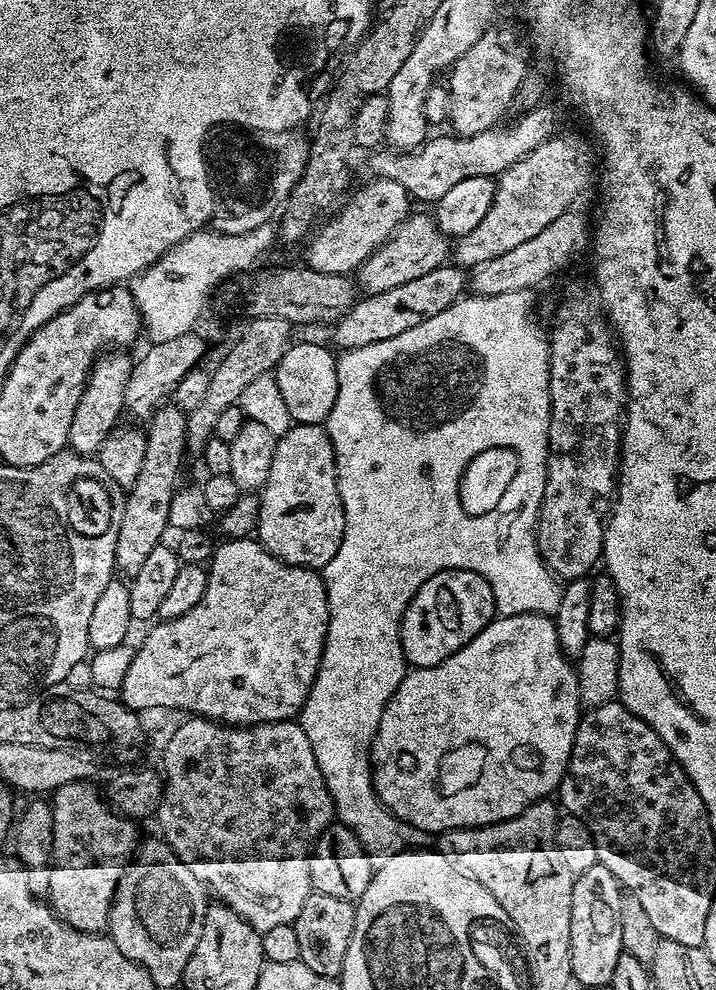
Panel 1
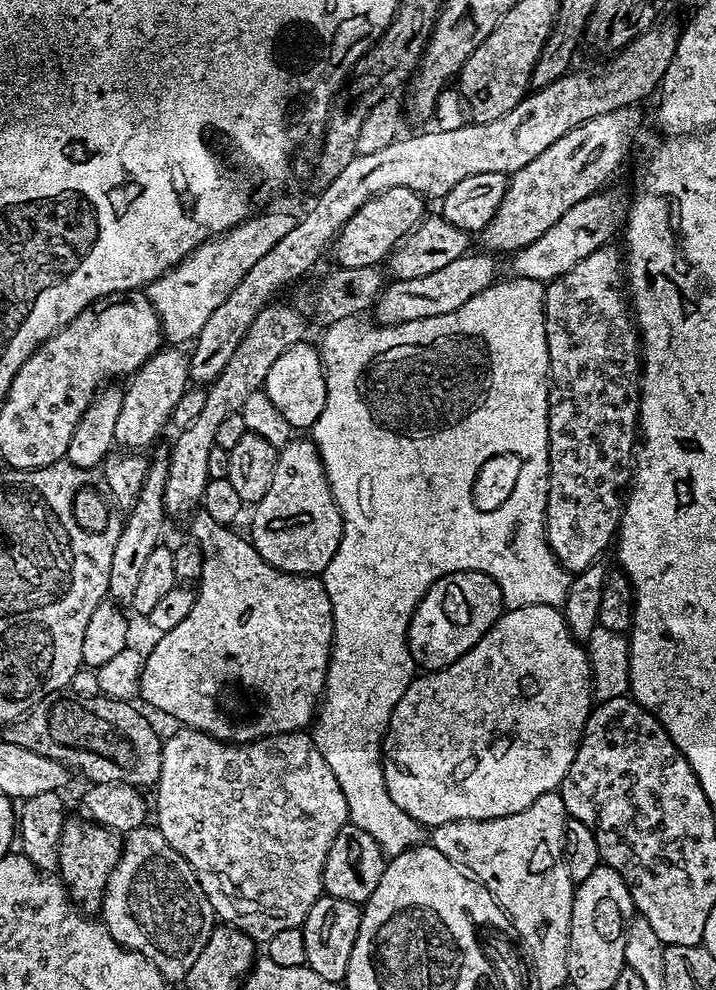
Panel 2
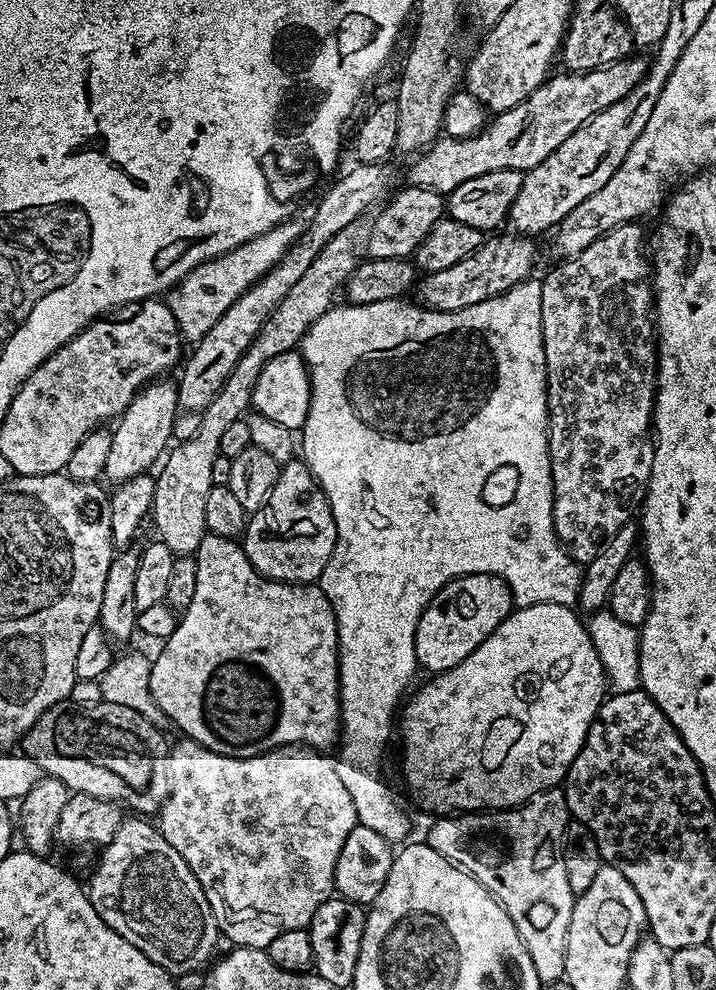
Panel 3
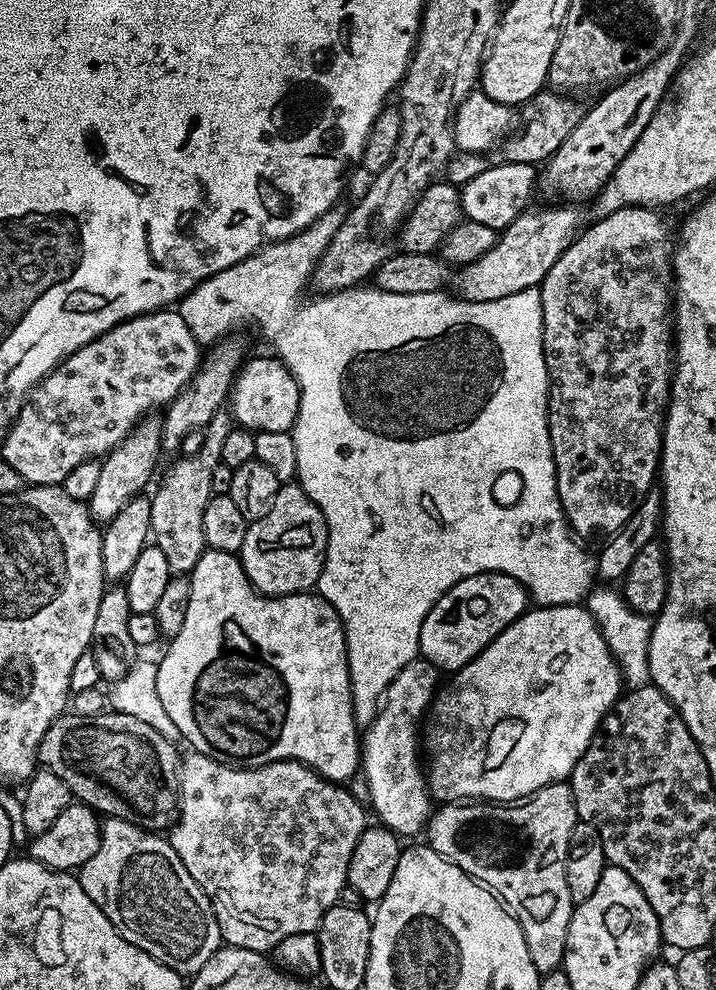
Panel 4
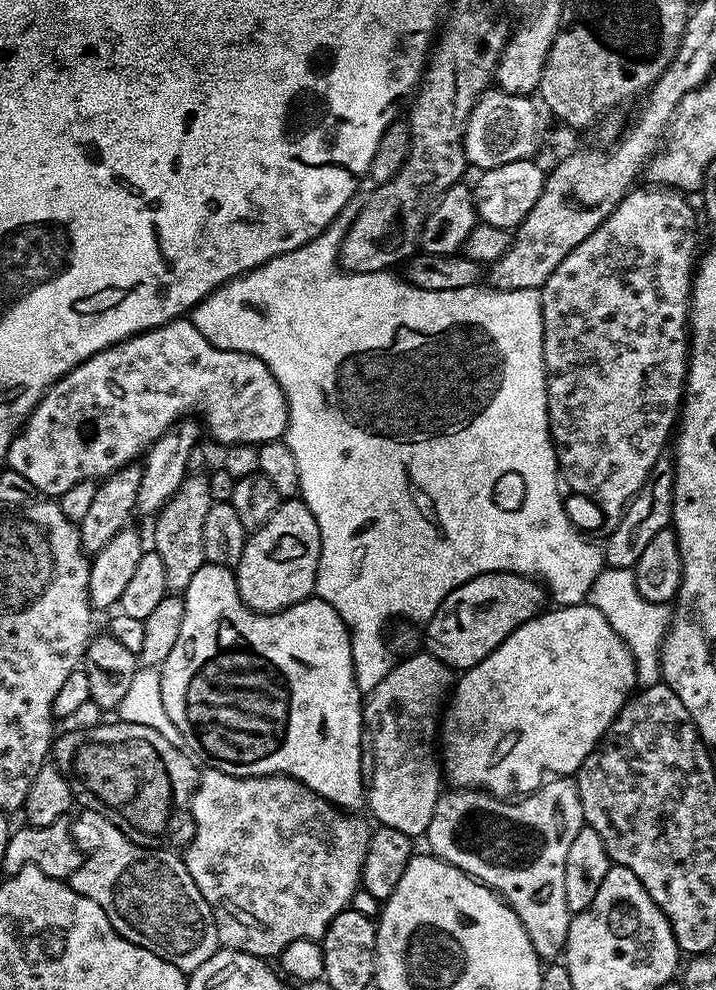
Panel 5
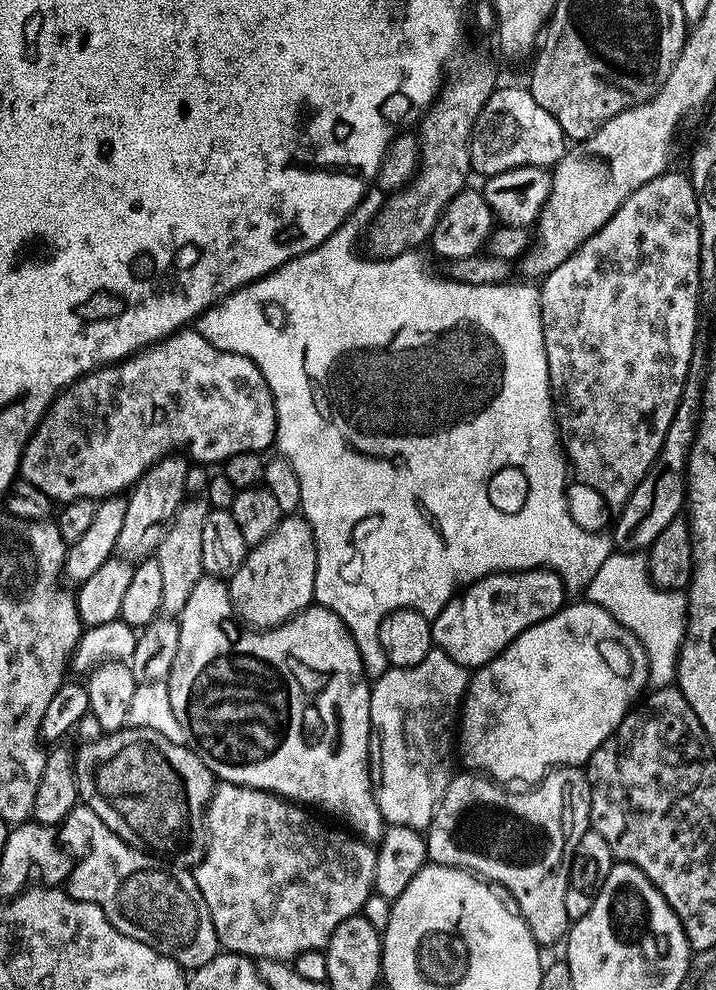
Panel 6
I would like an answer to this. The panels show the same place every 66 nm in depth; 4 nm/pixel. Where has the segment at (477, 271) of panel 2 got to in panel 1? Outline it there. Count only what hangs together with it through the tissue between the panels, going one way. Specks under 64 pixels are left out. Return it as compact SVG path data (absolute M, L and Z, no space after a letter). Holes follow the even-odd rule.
M445 266L438 270L430 270L430 274L422 274L422 278L414 278L411 282L402 282L402 286L394 286L394 290L382 290L373 296L365 295L357 299L352 309L335 321L331 329L331 343L337 349L347 350L370 346L374 342L386 342L386 338L395 338L396 335L410 330L410 326L418 326L418 322L426 322L426 318L442 314L442 310L456 303L465 292L465 269L459 266Z

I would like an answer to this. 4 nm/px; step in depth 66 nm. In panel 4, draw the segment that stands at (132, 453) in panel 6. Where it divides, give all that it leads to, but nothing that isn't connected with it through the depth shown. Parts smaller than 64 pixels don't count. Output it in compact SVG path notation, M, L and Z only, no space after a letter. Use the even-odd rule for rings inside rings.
M179 310L147 312L141 316L135 316L130 320L123 320L121 324L114 326L106 334L94 338L89 344L82 346L77 352L70 354L65 360L60 361L60 365L50 375L45 376L29 392L28 398L22 406L22 410L16 415L16 421L12 423L12 429L6 434L6 438L2 442L2 448L4 448L4 452L2 452L3 460L10 466L14 466L14 470L18 470L18 474L22 474L25 485L63 485L66 474L70 474L70 470L74 470L74 466L95 461L97 458L104 458L112 449L118 447L127 436L131 435L132 429L141 422L145 414L155 413L152 412L155 408L161 407L160 409L163 409L165 406L171 404L180 395L181 390L191 382L192 375L200 367L201 359L202 346L196 341L194 334L190 334L190 326L186 326L186 322L182 322L182 314ZM256 356L253 360L251 357L236 373L230 393L230 415L239 427L255 433L287 432L298 418L300 387L294 374L279 358L268 356Z

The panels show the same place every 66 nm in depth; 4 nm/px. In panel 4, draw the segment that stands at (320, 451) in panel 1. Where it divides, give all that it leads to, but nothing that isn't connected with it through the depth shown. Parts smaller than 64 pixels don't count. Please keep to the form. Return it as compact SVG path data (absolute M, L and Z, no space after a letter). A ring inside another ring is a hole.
M284 482L281 483L270 510L266 510L262 518L249 523L246 538L242 542L238 555L246 578L257 592L261 592L264 596L285 596L315 589L324 565L324 551L327 545L328 527L322 510L308 497L299 482Z

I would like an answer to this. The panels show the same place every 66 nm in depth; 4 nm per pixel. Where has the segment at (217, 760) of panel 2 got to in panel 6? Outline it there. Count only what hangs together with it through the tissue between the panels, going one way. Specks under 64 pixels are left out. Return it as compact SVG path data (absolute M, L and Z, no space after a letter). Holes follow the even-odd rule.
M227 782L217 783L212 790L212 797L208 803L206 813L206 827L208 830L208 846L204 849L204 856L194 869L194 875L198 882L198 890L202 890L202 898L210 910L210 918L214 922L216 937L220 940L221 949L236 952L239 956L247 956L261 960L295 961L297 956L308 951L321 951L327 948L330 942L330 934L334 934L338 922L346 922L346 918L363 913L364 903L368 895L373 895L374 889L374 862L376 861L376 849L369 841L360 839L351 831L339 832L336 828L327 828L320 820L308 816L309 809L291 800L285 800L283 796L275 796L261 788L251 788L241 784Z

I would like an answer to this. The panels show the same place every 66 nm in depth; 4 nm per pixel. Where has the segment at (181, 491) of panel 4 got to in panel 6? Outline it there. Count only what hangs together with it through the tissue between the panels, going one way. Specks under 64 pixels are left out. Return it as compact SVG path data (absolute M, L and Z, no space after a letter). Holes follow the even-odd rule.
M188 498L180 509L168 521L164 537L156 547L154 559L162 573L162 609L168 614L178 614L190 599L194 586L198 586L200 577L205 575L202 566L202 529L206 523L206 514L210 510L207 499Z

